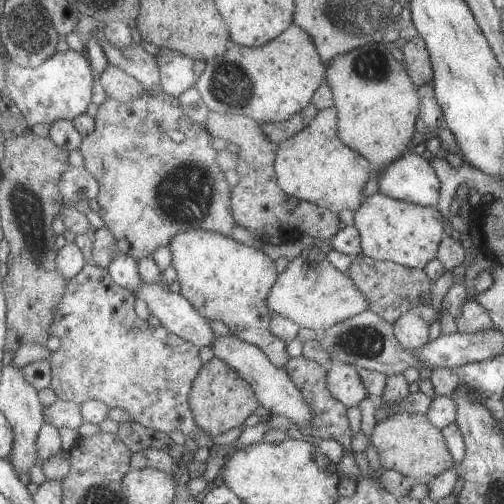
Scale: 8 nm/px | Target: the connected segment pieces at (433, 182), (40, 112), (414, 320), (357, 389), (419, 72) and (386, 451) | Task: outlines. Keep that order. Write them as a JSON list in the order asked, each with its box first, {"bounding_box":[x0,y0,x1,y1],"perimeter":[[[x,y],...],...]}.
[{"bounding_box":[380,153,442,208],"perimeter":[[[407,153],[385,168],[380,192],[396,200],[439,208],[442,186],[430,160]]]},{"bounding_box":[6,51,94,127],"perimeter":[[[58,51],[36,68],[19,66],[15,60],[7,57],[6,82],[11,98],[19,106],[28,121],[29,127],[35,124],[49,124],[60,119],[74,121],[77,116],[86,114],[87,108],[94,102],[94,69],[89,58],[82,52]]]},{"bounding_box":[394,310,429,351],"perimeter":[[[417,310],[405,312],[394,325],[396,338],[407,351],[417,351],[429,343],[429,326]]]},{"bounding_box":[328,363,369,408],"perimeter":[[[336,363],[329,370],[328,388],[333,397],[348,408],[359,408],[369,395],[358,368],[345,363]]]},{"bounding_box":[403,34,434,88],"perimeter":[[[417,34],[415,38],[406,40],[403,51],[405,66],[415,85],[419,88],[434,82],[434,68],[423,36]]]},{"bounding_box":[370,412,456,486],"perimeter":[[[403,412],[381,421],[375,428],[375,433],[370,443],[377,448],[377,452],[379,452],[379,456],[381,456],[381,462],[383,462],[385,469],[397,470],[401,472],[401,474],[413,478],[416,483],[427,486],[431,484],[435,478],[443,474],[443,472],[454,469],[456,466],[454,455],[450,452],[442,430],[434,426],[434,423],[431,422],[425,414]]]}]

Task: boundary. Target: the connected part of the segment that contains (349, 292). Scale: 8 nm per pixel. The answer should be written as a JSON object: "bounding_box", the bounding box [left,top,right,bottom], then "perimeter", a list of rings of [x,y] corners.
{"bounding_box":[269,244,369,333],"perimeter":[[[312,244],[291,260],[289,267],[280,274],[269,294],[269,307],[274,314],[285,316],[301,327],[321,333],[329,326],[369,310],[369,300],[349,274],[338,270],[330,262],[329,254]]]}

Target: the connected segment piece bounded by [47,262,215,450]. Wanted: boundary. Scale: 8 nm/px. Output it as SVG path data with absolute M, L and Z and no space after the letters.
M89 262L80 274L77 274L74 279L71 279L69 286L67 286L67 292L61 300L61 305L57 306L55 310L55 322L53 322L53 336L59 338L62 343L56 352L52 352L48 357L48 362L51 373L51 388L54 393L58 396L58 399L67 400L68 402L75 402L79 405L83 405L87 400L99 400L105 402L109 408L116 408L118 411L125 411L133 421L143 424L143 426L154 429L157 432L173 432L174 430L180 431L190 438L195 438L195 442L199 447L208 448L213 450L215 444L212 442L213 436L209 432L201 429L201 426L195 419L193 410L190 404L190 395L194 389L195 380L199 377L201 370L203 369L203 362L201 362L201 356L199 356L199 347L195 344L188 342L186 339L181 338L177 334L173 334L171 330L167 330L162 323L158 326L149 324L149 320L144 320L135 312L135 294L115 284L111 274L105 268L99 268Z

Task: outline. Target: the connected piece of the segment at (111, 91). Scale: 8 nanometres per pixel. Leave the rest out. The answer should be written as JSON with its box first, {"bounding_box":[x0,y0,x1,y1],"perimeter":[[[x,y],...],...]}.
{"bounding_box":[100,64,146,103],"perimeter":[[[109,64],[109,68],[100,75],[100,79],[108,97],[123,103],[137,100],[146,92],[145,86],[137,78],[117,68],[115,64]]]}

